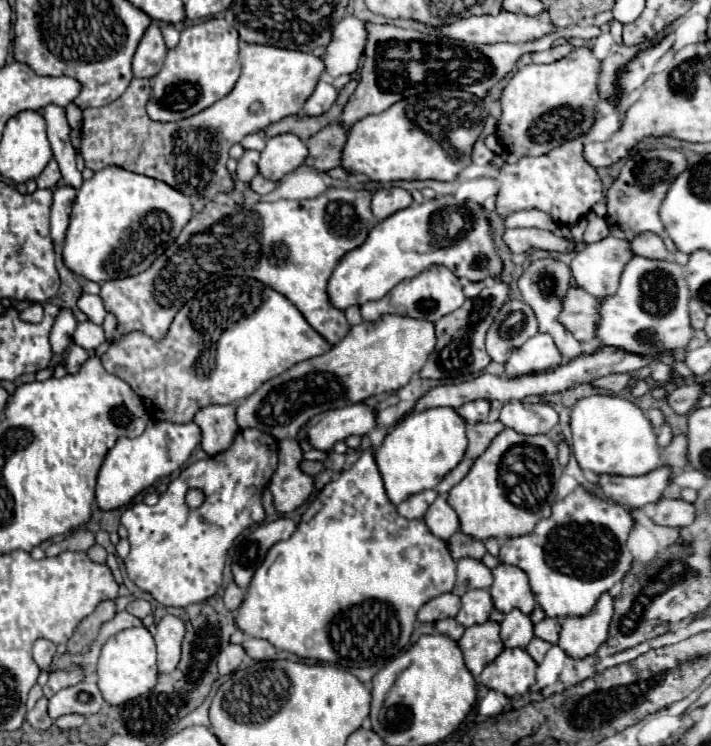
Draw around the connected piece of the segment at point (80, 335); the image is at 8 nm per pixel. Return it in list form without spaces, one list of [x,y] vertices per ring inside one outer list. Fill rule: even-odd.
[[[90,320],[80,322],[72,338],[74,338],[74,344],[78,344],[84,350],[96,350],[106,340],[104,328],[98,326],[98,324],[94,324],[94,322],[90,322]]]

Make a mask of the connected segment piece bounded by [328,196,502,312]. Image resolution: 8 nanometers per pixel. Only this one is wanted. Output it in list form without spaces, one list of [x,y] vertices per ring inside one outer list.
[[[442,196],[394,212],[372,228],[362,246],[354,248],[338,262],[328,284],[330,302],[344,312],[368,300],[380,300],[398,282],[418,276],[432,264],[442,264],[456,276],[472,282],[502,274],[502,260],[494,248],[492,232],[480,204]]]

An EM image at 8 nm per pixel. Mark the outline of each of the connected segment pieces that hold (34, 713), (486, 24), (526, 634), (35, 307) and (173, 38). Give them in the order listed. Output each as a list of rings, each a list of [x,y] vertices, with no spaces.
[[[40,698],[40,700],[36,702],[36,706],[26,714],[26,720],[28,720],[30,726],[36,728],[36,730],[48,730],[48,728],[54,724],[52,718],[48,716],[48,712],[46,712],[46,704],[48,704],[48,700],[46,700],[46,698]]]
[[[502,10],[496,16],[472,16],[466,20],[458,20],[450,26],[438,28],[442,34],[454,38],[454,40],[464,40],[464,42],[474,42],[474,44],[496,44],[496,42],[510,42],[510,44],[520,44],[520,42],[530,42],[538,40],[554,30],[552,22],[544,16],[526,16],[526,14],[514,14]]]
[[[512,610],[500,624],[500,640],[506,648],[526,648],[528,642],[534,638],[532,628],[534,626],[526,614],[522,614],[520,610]]]
[[[30,304],[30,306],[20,314],[20,318],[22,318],[24,322],[32,322],[32,324],[40,322],[40,320],[42,320],[42,304]]]
[[[172,24],[162,26],[162,36],[164,36],[164,42],[166,42],[168,48],[174,48],[178,44],[178,40],[180,40],[180,32]]]

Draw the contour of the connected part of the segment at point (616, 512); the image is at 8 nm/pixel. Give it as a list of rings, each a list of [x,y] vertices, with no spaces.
[[[576,488],[568,498],[556,502],[552,506],[552,516],[540,520],[530,534],[506,540],[500,548],[500,562],[518,566],[528,574],[534,598],[542,606],[546,616],[586,616],[600,598],[600,594],[618,584],[630,570],[632,556],[626,550],[626,538],[632,524],[634,520],[624,506],[602,500],[586,492],[584,488]]]

